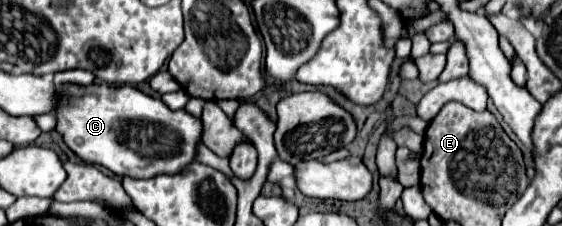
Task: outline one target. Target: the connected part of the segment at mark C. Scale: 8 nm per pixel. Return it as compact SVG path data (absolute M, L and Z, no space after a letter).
M92 83L86 87L80 85L60 85L60 99L56 103L56 131L62 135L68 149L72 149L82 161L92 165L102 165L112 173L136 179L150 179L160 173L172 175L174 171L182 171L182 167L190 165L196 155L196 143L202 135L200 119L188 115L186 111L172 111L160 99L144 95L132 85L108 85L108 83Z

